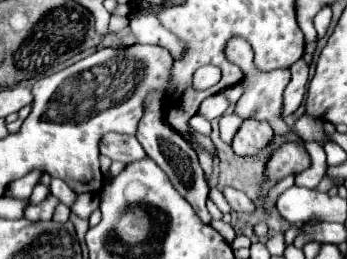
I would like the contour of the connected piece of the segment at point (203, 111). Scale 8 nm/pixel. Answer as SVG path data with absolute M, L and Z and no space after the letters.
M214 95L214 97L208 97L204 103L201 103L198 114L205 117L208 121L219 118L222 113L228 109L228 101L224 95Z

